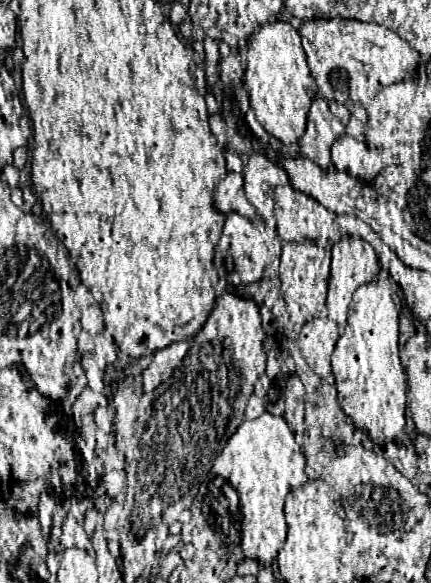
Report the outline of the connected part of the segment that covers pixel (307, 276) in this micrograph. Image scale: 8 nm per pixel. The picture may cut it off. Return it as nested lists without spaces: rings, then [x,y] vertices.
[[[284,242],[280,254],[280,282],[282,282],[282,298],[286,300],[290,320],[302,326],[312,316],[324,314],[324,296],[326,296],[326,280],[330,274],[330,256],[328,250],[318,246],[316,242]]]

